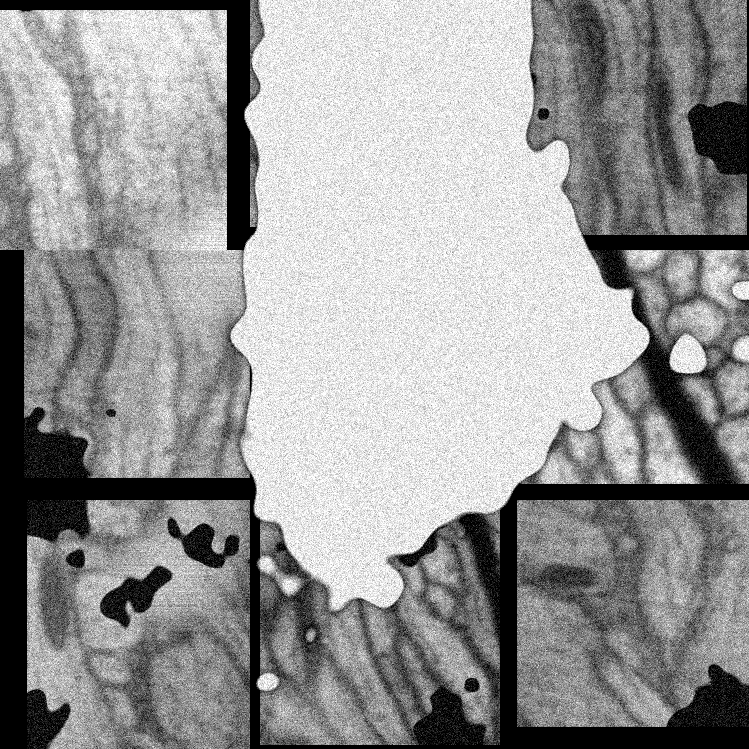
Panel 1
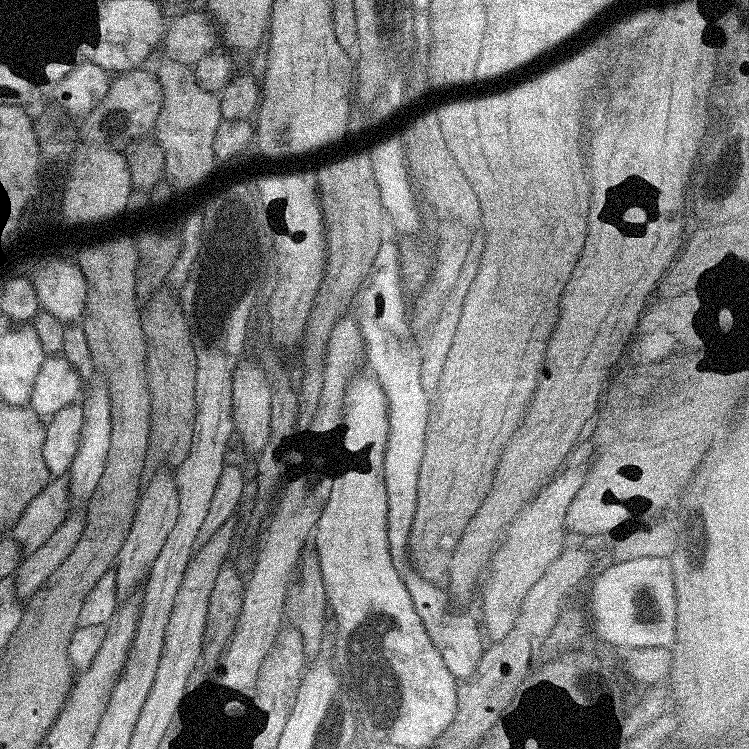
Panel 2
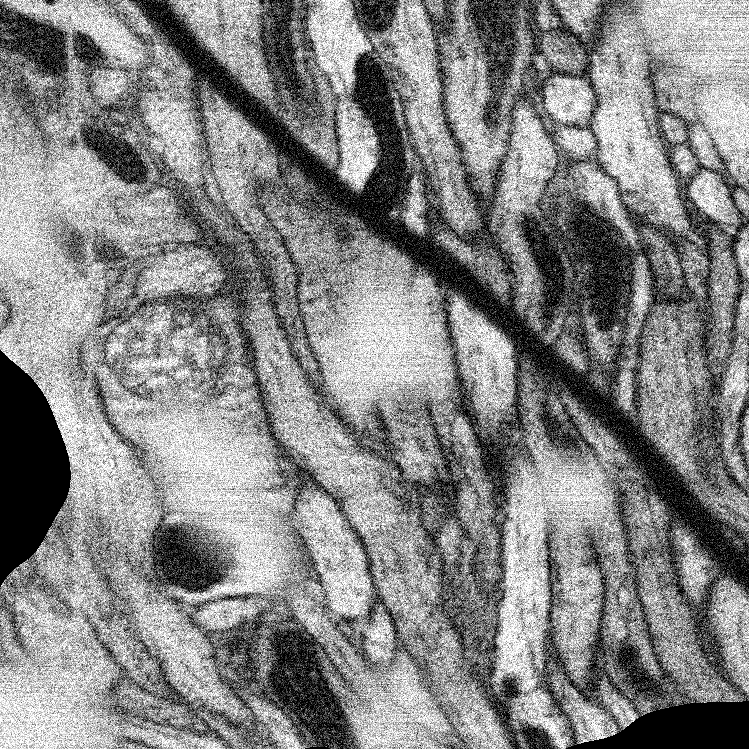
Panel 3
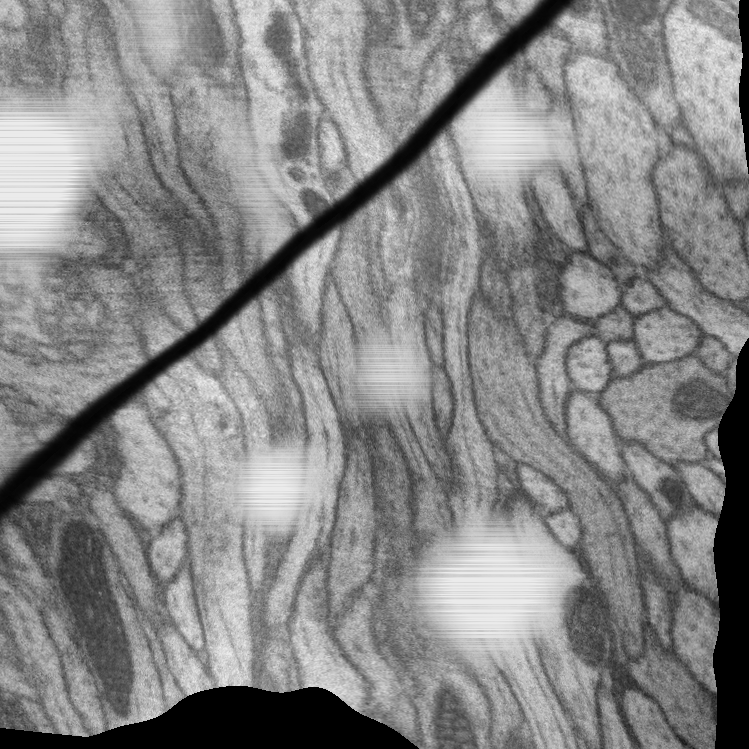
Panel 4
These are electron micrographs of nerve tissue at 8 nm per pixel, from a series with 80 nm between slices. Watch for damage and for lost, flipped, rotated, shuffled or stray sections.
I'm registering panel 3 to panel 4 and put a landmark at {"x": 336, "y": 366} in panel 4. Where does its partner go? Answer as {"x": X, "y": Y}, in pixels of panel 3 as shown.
{"x": 529, "y": 408}

